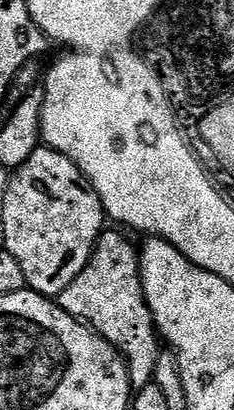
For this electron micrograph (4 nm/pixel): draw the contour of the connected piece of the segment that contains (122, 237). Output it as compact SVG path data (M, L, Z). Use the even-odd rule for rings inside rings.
M117 228L102 230L83 272L79 272L79 276L75 276L75 280L71 280L71 284L67 284L67 288L56 295L55 301L95 333L102 334L119 351L129 370L130 383L139 387L153 381L159 353L159 335L143 292L141 256L135 242L133 246L128 236L128 233Z

